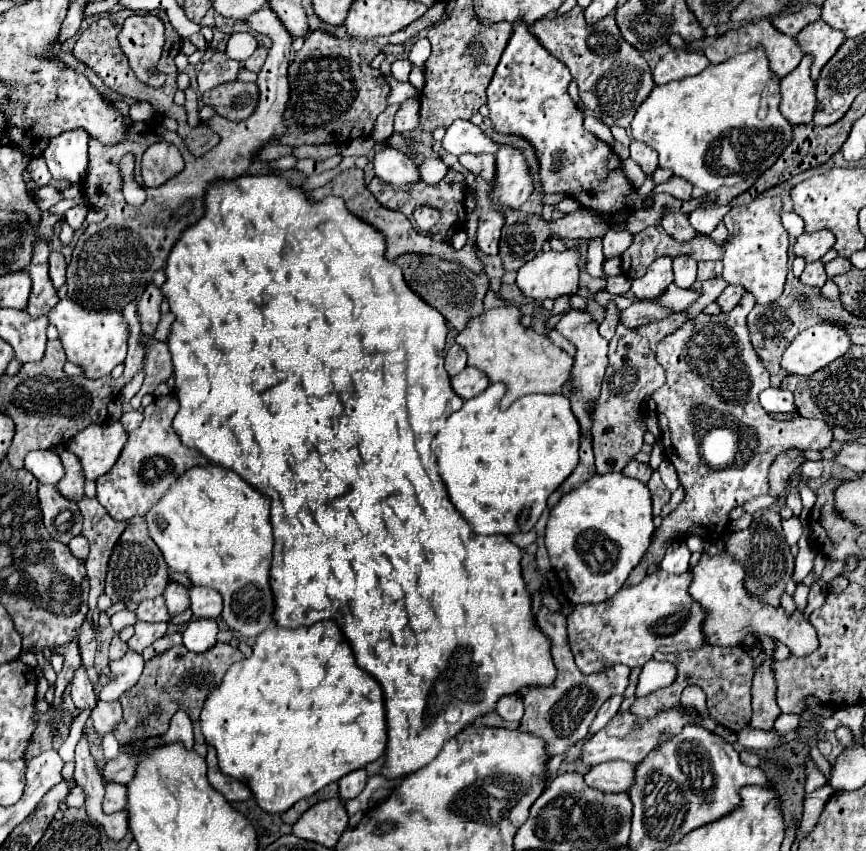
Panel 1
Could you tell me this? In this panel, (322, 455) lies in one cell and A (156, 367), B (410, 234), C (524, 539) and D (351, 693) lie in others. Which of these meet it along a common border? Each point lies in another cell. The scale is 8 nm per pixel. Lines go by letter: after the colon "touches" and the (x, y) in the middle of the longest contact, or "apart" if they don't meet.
A: touches (171, 357)
B: touches (355, 216)
C: touches (516, 545)
D: touches (355, 664)

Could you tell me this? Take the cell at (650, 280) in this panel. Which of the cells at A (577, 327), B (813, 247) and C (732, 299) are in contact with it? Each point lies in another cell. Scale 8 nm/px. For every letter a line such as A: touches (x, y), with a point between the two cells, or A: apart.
A: apart
B: apart
C: apart

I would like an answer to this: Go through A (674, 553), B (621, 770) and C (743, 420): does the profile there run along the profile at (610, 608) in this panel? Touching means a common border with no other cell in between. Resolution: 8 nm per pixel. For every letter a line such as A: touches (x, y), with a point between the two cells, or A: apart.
A: touches (671, 573)
B: apart
C: touches (637, 583)

